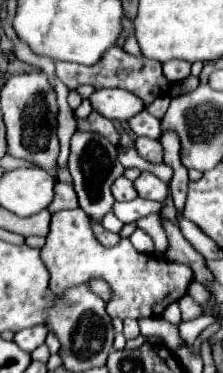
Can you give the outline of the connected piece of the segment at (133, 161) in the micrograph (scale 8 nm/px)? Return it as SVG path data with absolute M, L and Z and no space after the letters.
M119 147L119 161L123 167L137 167L141 171L153 171L155 165L147 165L145 159L139 157L139 153L135 149L127 149L127 147Z

